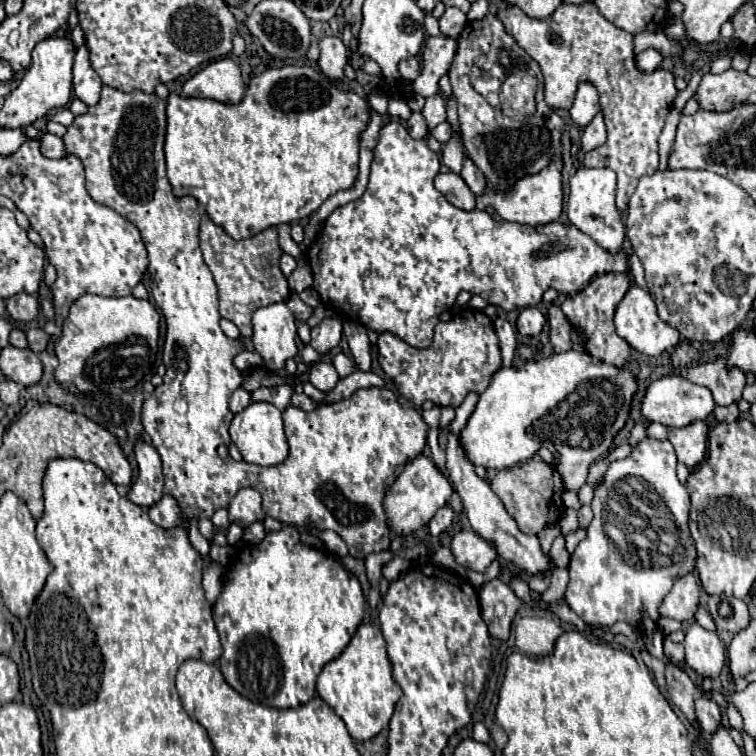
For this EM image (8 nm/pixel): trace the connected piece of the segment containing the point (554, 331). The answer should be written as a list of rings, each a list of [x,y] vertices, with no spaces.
[[[558,305],[548,307],[548,323],[550,323],[550,343],[556,353],[570,349],[570,323]]]

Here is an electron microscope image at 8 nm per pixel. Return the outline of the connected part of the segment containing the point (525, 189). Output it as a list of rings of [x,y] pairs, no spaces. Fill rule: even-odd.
[[[554,159],[554,163],[550,163],[550,167],[546,167],[546,171],[540,171],[538,175],[530,175],[530,179],[522,179],[522,183],[516,183],[514,191],[510,191],[510,195],[494,195],[494,191],[490,191],[490,187],[488,187],[482,197],[476,197],[476,203],[478,203],[476,207],[482,211],[486,207],[492,207],[504,221],[516,221],[520,225],[530,225],[530,227],[558,221],[558,217],[562,213],[560,169],[562,169],[562,163],[558,159]]]

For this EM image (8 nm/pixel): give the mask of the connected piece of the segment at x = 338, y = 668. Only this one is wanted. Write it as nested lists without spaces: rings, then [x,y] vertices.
[[[362,623],[356,629],[348,647],[318,675],[316,691],[318,697],[324,699],[346,723],[346,729],[354,741],[362,743],[374,739],[382,729],[388,727],[402,691],[392,679],[392,667],[386,657],[386,643],[378,625]]]

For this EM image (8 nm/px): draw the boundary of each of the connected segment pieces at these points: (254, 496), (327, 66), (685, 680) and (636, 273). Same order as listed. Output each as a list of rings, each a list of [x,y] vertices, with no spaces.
[[[240,489],[238,495],[230,501],[228,505],[228,519],[232,523],[238,523],[240,527],[248,527],[256,521],[264,521],[264,511],[262,511],[262,497],[256,489]]]
[[[324,37],[320,39],[320,59],[318,65],[324,75],[332,79],[344,77],[344,65],[348,61],[348,51],[340,37]]]
[[[666,663],[666,691],[674,705],[690,719],[690,723],[696,723],[694,715],[694,697],[696,697],[696,685],[690,681],[690,677],[676,665]]]
[[[630,253],[630,273],[632,273],[634,283],[636,283],[638,287],[646,289],[646,281],[644,281],[644,269],[642,269],[642,265],[640,265],[640,261],[638,261],[638,257],[636,257],[634,253]]]

